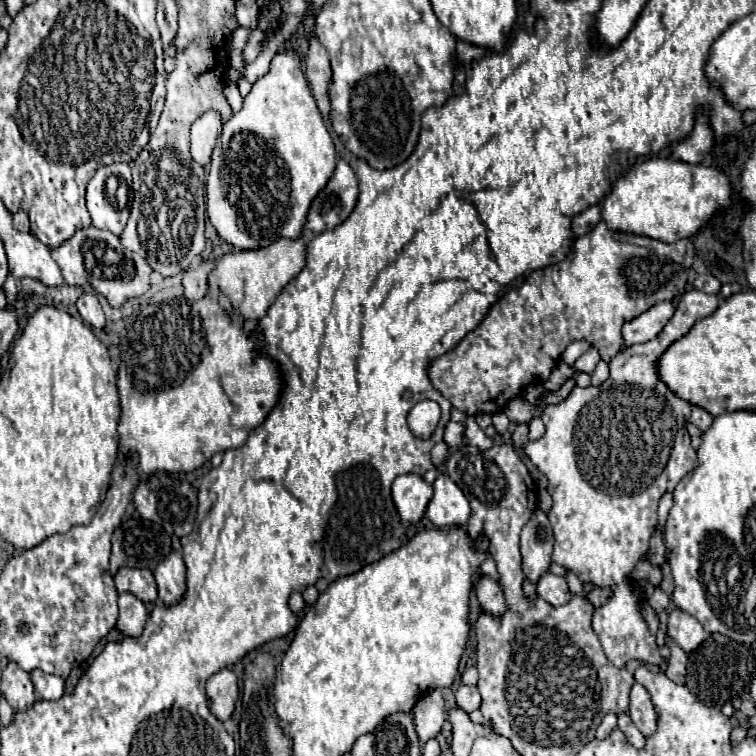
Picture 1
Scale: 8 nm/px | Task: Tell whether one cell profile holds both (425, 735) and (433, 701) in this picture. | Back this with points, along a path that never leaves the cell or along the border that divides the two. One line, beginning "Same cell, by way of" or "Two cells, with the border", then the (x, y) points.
Same cell, by way of (428, 718)

